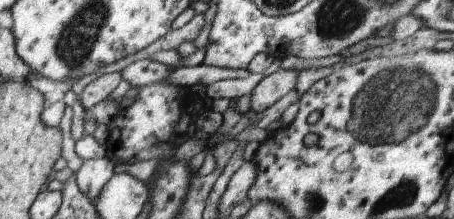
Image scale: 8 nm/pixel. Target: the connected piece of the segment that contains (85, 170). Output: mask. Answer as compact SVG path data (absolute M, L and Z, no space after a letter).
M103 158L83 160L82 167L75 174L75 182L78 189L91 200L96 203L100 198L102 190L115 174L113 169L114 161Z

